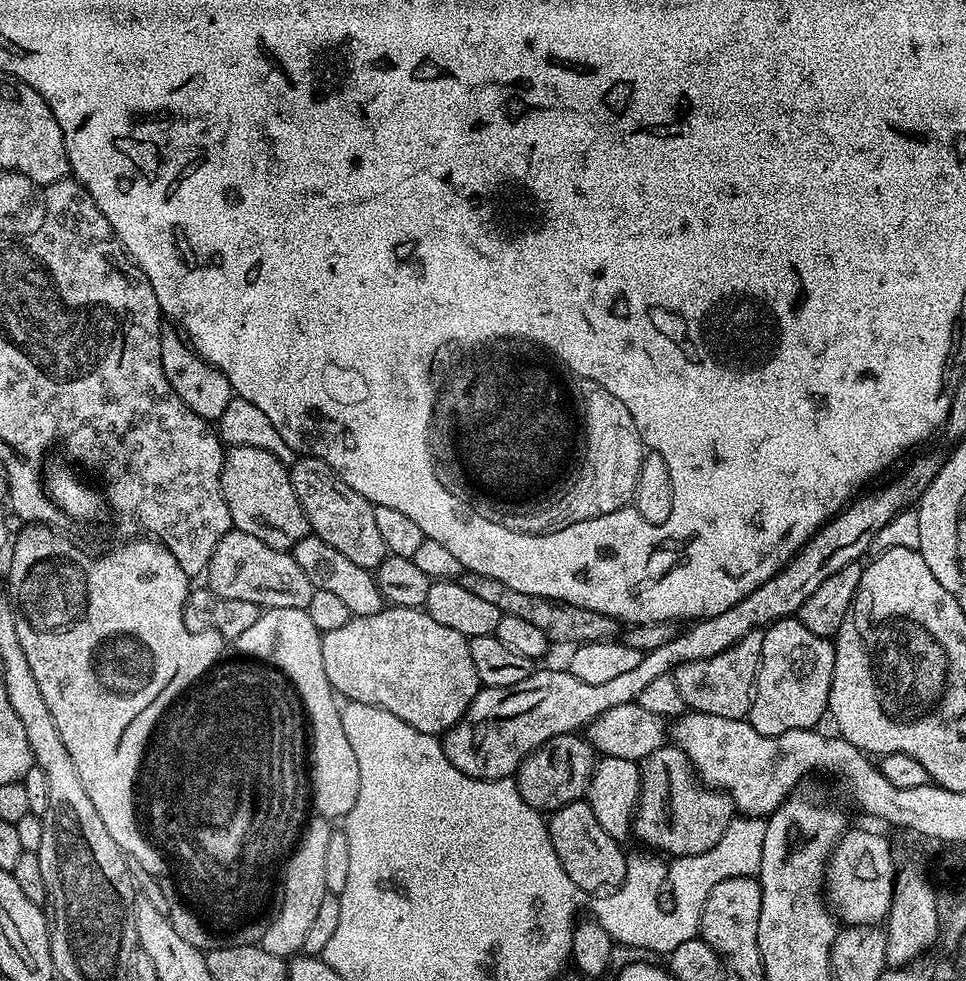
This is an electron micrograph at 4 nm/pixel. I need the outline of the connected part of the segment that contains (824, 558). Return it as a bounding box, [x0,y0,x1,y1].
[443,455,944,780]

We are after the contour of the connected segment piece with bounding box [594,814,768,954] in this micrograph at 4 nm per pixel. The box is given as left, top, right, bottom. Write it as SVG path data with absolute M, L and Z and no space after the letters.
M737 815L730 826L726 826L726 834L722 834L716 845L706 850L706 854L683 857L684 869L676 868L672 872L676 879L672 884L672 896L676 899L672 904L672 912L667 912L660 905L660 891L664 888L664 864L660 860L663 859L652 854L648 864L641 866L640 872L635 863L629 862L626 866L626 878L619 888L595 897L595 923L605 928L617 945L641 948L644 952L667 954L673 952L677 946L682 946L682 942L697 939L700 934L702 906L706 906L710 890L714 890L718 882L726 882L726 878L756 876L759 873L767 825L767 819Z

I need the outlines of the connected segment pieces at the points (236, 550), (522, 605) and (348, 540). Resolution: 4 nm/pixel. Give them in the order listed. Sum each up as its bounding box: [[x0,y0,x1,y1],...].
[[207,532,314,609],[459,572,617,646],[288,456,389,570]]

